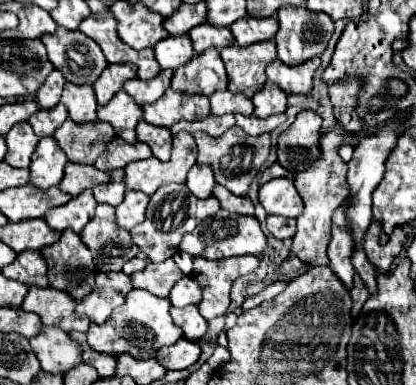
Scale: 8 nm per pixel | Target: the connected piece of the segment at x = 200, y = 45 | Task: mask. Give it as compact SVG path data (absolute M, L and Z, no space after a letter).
M203 23L203 25L197 25L193 27L193 31L189 31L191 39L193 39L193 47L195 47L195 53L201 53L209 47L229 47L235 43L231 31L227 27L213 27L209 23Z

